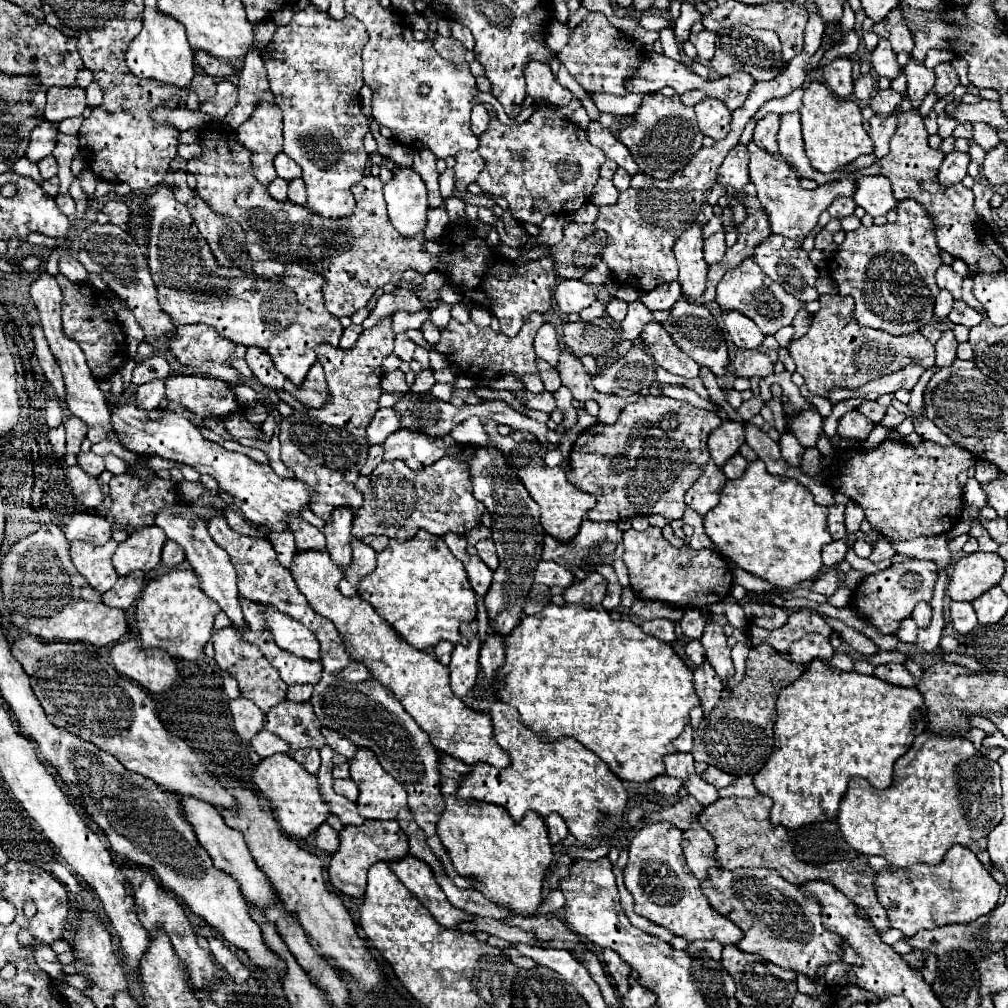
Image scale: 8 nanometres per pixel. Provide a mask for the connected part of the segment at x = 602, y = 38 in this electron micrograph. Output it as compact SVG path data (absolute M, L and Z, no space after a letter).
M589 13L587 19L573 29L567 47L557 55L557 59L587 93L599 91L627 95L627 81L639 71L645 55L647 53L637 47L635 41L625 37L625 33L613 27L603 13Z

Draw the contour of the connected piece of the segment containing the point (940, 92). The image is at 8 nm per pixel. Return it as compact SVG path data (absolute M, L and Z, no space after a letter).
M939 63L933 71L935 71L935 75L937 75L933 93L937 95L937 99L945 99L945 97L951 95L951 91L959 85L957 71L955 71L949 63Z

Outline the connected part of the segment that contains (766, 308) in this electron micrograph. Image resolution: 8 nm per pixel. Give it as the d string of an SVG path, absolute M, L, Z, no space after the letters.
M753 257L745 259L745 263L741 263L739 267L735 267L733 271L727 271L725 277L719 281L717 285L717 297L715 301L719 303L721 309L737 309L739 313L747 315L751 321L757 323L757 327L765 333L765 335L773 335L775 331L779 331L785 325L791 325L793 317L797 315L797 311L801 309L801 301L795 299L793 295L789 295L779 283L775 283L771 277L767 277L759 265L755 263Z

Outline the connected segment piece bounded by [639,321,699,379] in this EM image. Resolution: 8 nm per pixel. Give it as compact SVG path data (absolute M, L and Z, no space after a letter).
M657 321L647 323L643 327L639 339L647 347L647 351L653 355L653 359L659 367L663 367L671 373L677 373L685 379L697 377L699 365L693 359L689 359L683 351L679 351L679 347L673 343L673 339L669 339L667 331Z

